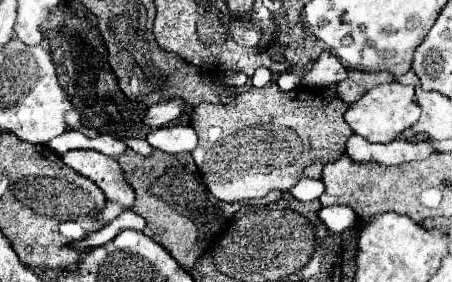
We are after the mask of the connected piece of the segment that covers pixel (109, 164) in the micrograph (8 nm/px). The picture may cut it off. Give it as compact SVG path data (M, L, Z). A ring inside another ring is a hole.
M78 149L64 153L62 161L80 175L92 179L108 195L110 201L118 203L114 205L108 201L106 209L98 215L98 219L102 215L120 215L124 209L130 209L134 205L134 189L128 181L124 181L124 173L114 159L92 149Z

